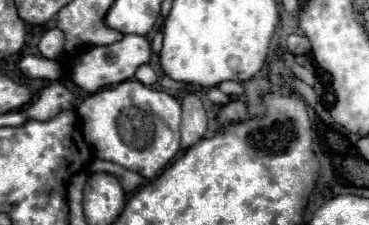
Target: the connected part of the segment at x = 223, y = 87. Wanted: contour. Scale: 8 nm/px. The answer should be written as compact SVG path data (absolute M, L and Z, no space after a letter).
M226 81L226 83L220 83L218 89L230 97L240 97L244 95L244 85L242 83L236 83L236 81Z

